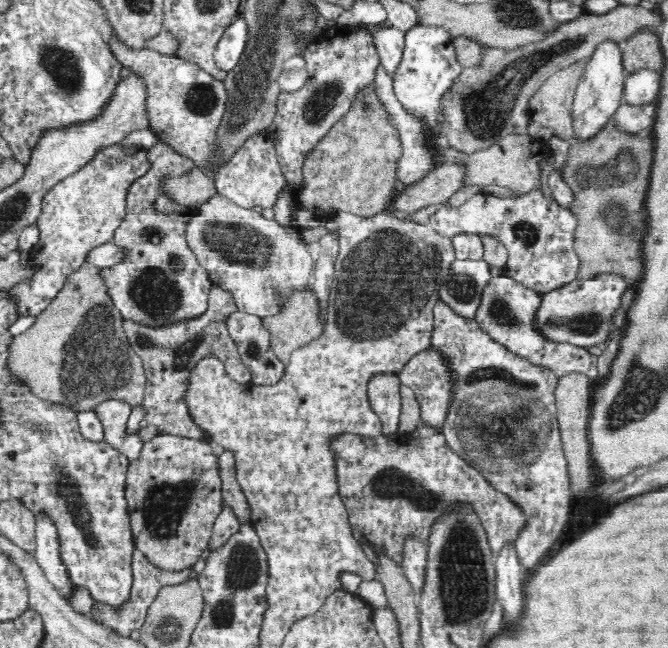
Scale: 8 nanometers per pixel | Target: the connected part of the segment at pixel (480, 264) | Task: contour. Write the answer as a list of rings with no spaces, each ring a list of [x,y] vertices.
[[[456,259],[448,274],[440,277],[438,298],[458,316],[474,319],[482,291],[492,278],[488,262]]]

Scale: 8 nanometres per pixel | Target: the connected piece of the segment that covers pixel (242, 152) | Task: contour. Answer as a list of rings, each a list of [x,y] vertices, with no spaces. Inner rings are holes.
[[[267,133],[250,136],[234,152],[234,156],[215,171],[215,180],[216,193],[220,193],[222,197],[230,199],[242,208],[254,208],[254,206],[271,208],[276,204],[282,188],[288,185],[280,164],[277,162],[275,144]]]

